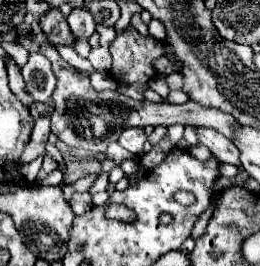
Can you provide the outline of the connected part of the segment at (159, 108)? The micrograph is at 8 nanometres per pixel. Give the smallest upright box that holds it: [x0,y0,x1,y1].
[40,46,238,156]

